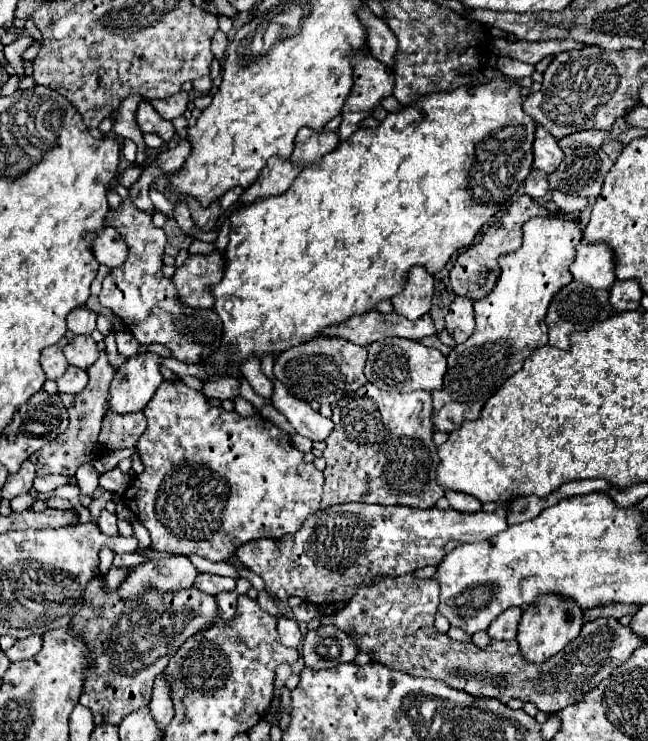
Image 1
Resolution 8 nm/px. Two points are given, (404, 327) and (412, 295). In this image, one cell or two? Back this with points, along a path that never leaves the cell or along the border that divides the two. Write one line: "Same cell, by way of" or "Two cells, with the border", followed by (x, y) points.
Two cells, with the border (394, 311), (396, 313), (399, 313), (401, 316), (406, 317), (406, 319), (411, 320), (419, 319), (420, 317), (423, 317), (426, 313), (429, 313)

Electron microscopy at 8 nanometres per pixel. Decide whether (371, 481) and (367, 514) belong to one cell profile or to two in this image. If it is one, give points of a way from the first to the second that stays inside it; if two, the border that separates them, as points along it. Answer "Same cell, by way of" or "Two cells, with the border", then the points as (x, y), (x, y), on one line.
Two cells, with the border (320, 510), (326, 510), (334, 505), (353, 502), (387, 506), (401, 505), (418, 509), (429, 509), (436, 506)

